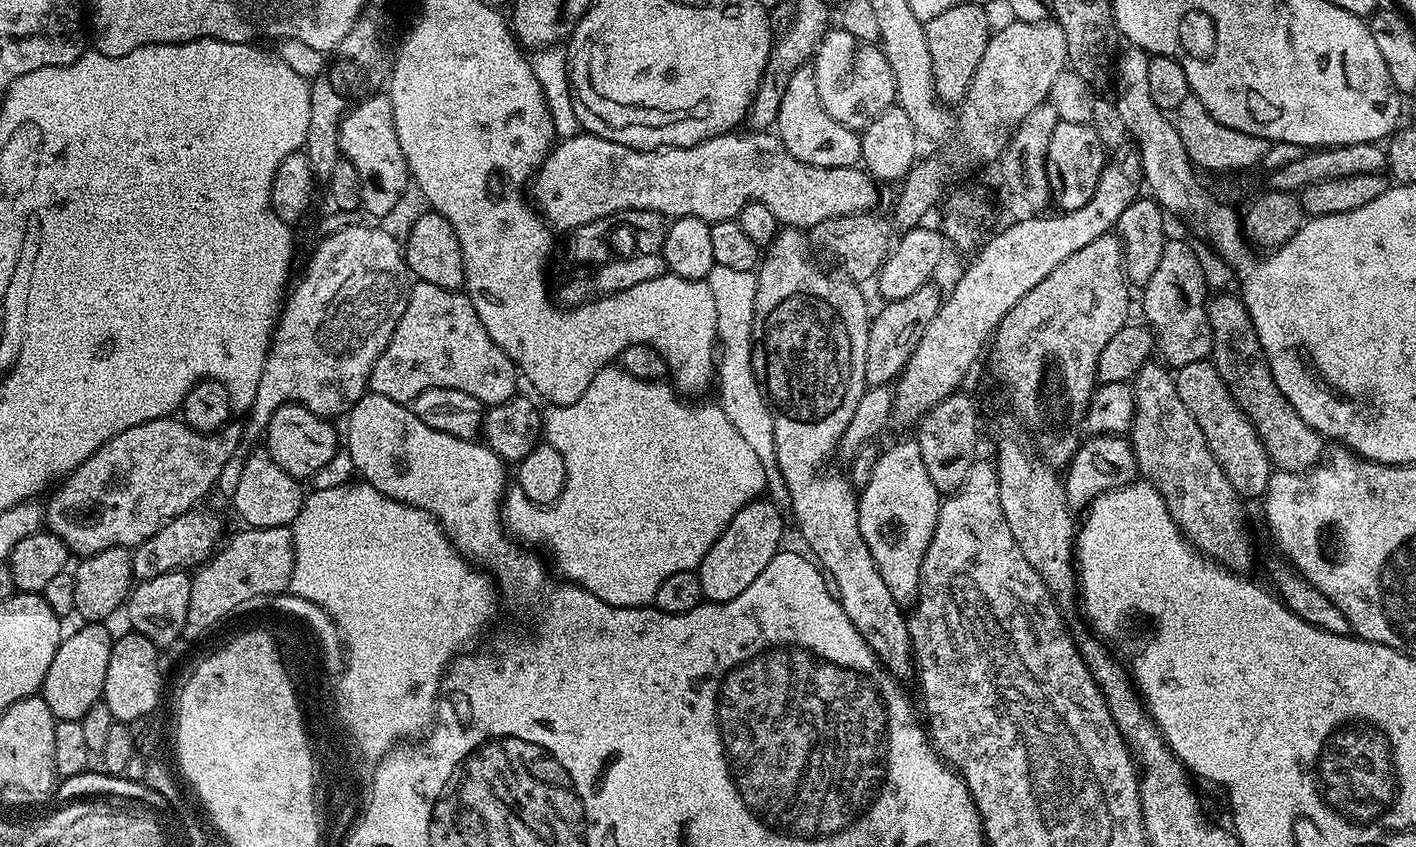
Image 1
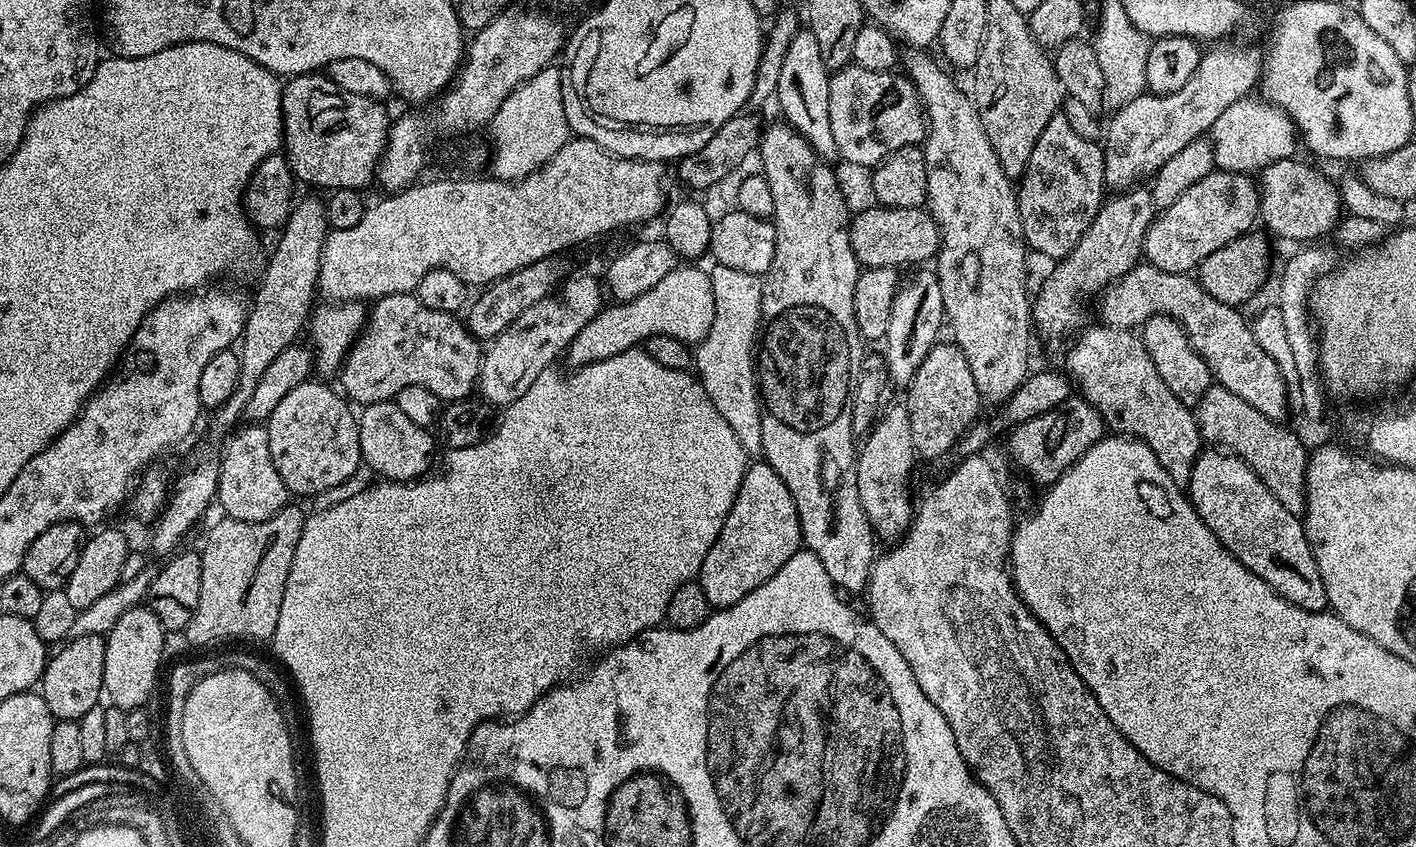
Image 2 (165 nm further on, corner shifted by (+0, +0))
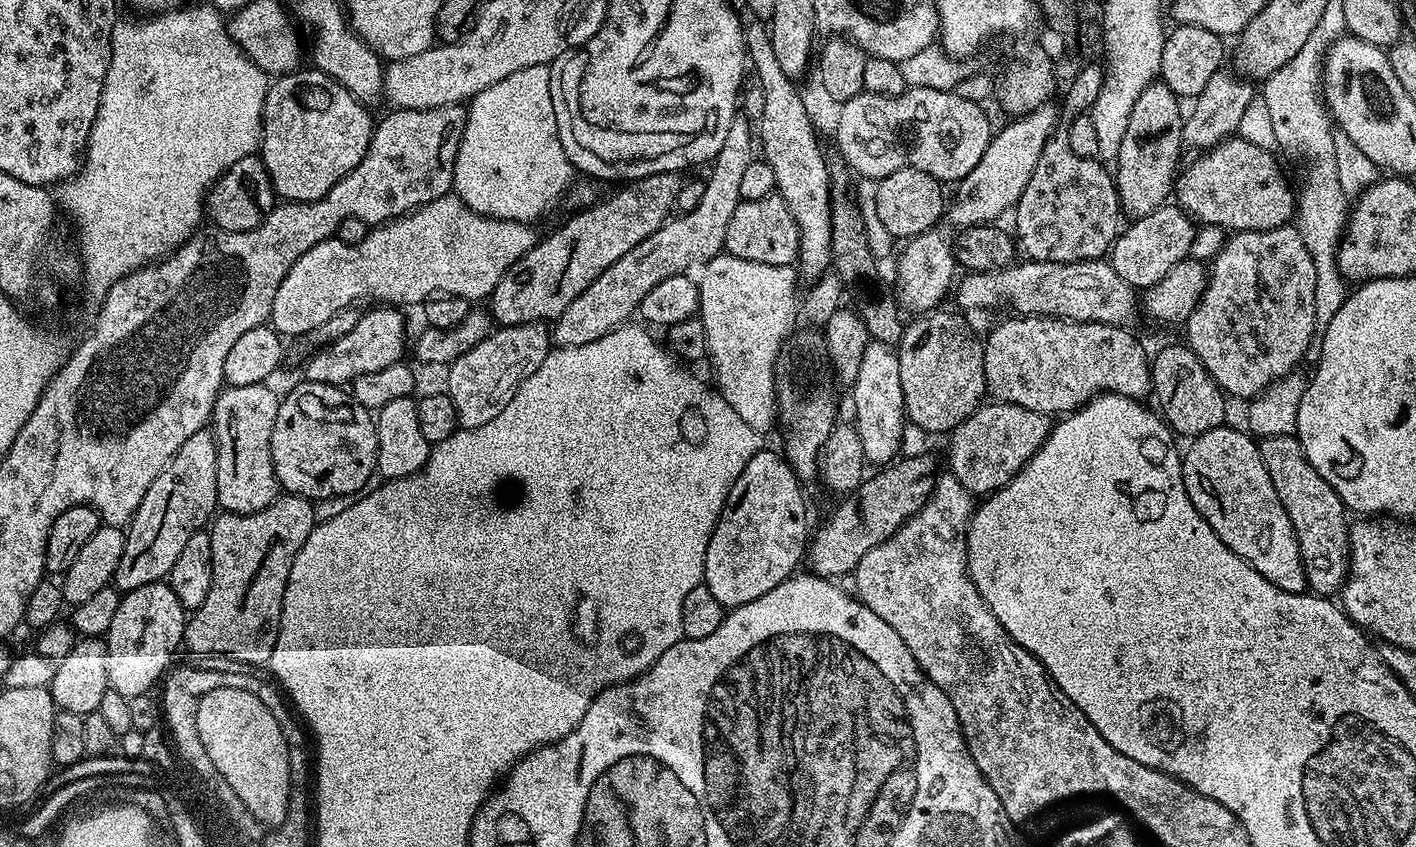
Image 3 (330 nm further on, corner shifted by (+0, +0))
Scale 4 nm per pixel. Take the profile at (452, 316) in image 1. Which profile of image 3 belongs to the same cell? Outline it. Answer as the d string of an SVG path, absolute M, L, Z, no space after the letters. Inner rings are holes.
M376 306L373 312L365 311L361 315L358 326L350 330L338 342L321 347L308 360L308 365L302 374L304 380L313 380L323 384L335 384L337 386L351 385L354 378L362 374L374 374L378 370L386 370L386 366L394 366L401 363L403 352L406 352L406 340L404 344L404 316L392 306Z

